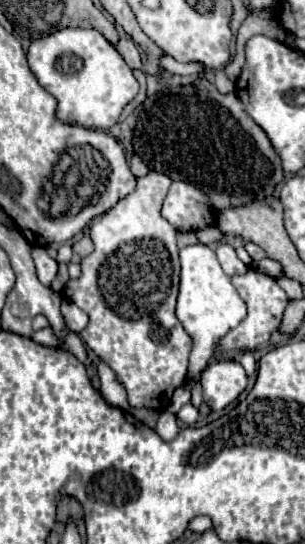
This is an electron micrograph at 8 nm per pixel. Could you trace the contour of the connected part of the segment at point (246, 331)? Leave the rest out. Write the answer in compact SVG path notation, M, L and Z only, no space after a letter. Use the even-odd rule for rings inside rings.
M249 266L245 274L235 274L231 276L231 282L235 286L235 290L239 292L239 296L245 300L247 304L247 316L245 320L235 328L235 330L229 330L221 340L217 340L217 348L219 352L227 352L227 350L253 350L257 346L263 346L267 344L269 336L279 328L281 324L281 316L283 316L283 310L289 302L287 294L279 288L277 280L259 272L257 268Z

